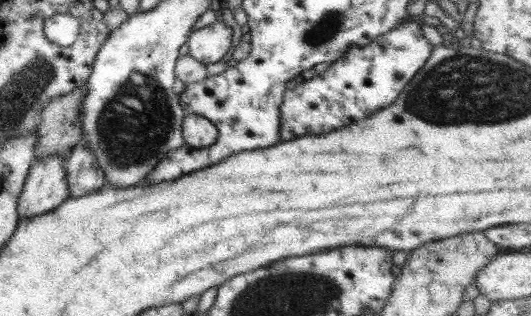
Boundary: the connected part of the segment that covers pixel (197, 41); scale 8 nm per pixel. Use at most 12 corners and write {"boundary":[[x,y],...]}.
{"boundary":[[217,18],[185,41],[191,59],[220,61],[231,28]]}

